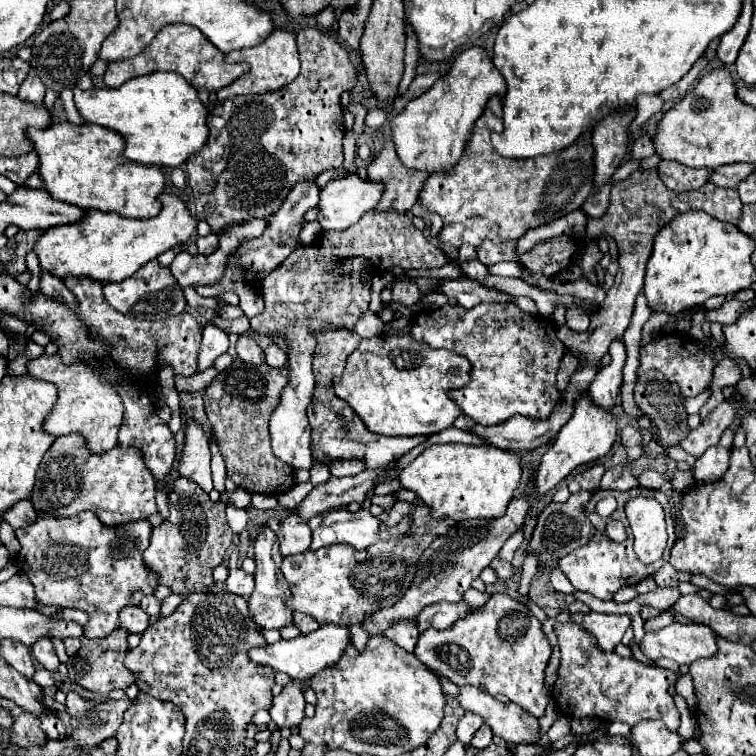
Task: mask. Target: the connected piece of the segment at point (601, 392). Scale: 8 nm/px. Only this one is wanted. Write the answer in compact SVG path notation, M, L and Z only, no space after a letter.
M615 338L609 346L611 362L609 366L603 366L595 380L589 386L589 396L597 406L603 406L605 410L611 410L617 402L619 388L623 382L623 368L625 368L625 344L621 338Z

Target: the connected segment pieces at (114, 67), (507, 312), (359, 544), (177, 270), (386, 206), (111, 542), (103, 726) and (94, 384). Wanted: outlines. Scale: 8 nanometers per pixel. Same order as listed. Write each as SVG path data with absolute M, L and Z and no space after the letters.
M169 24L169 26L163 26L157 32L157 36L153 38L153 42L149 46L145 46L145 50L141 54L137 54L135 58L121 60L121 62L109 62L103 78L105 78L105 84L109 88L117 88L117 86L121 86L123 82L127 82L135 76L151 74L151 72L157 72L157 70L177 72L193 88L205 88L207 92L217 92L217 90L229 86L231 82L235 82L243 72L249 70L249 66L225 62L223 52L217 50L197 28L187 26L187 24Z
M445 304L441 308L423 308L417 312L411 324L411 334L429 348L445 348L469 360L471 382L463 388L449 390L449 398L465 416L473 418L481 426L497 426L497 422L505 422L505 418L513 418L513 414L521 414L525 418L549 418L555 402L559 400L555 374L565 354L565 344L557 338L555 324L549 318L535 318L513 304L477 304L469 310Z
M337 508L329 512L323 518L321 526L313 532L311 548L317 550L321 546L347 542L355 546L355 550L365 550L373 542L389 538L405 538L409 534L411 534L409 516L403 516L403 520L397 522L395 526L385 526L369 510L349 512L345 508Z
M221 234L217 252L209 256L192 256L187 252L179 252L177 258L171 262L171 272L182 288L191 284L213 286L223 278L229 250L237 248L237 244L237 234Z
M387 138L381 154L369 164L367 178L385 184L383 198L375 210L407 212L417 202L417 196L421 192L421 186L429 178L429 172L417 172L405 168L403 162L399 162L397 158L397 150L393 148L391 138Z
M81 512L79 516L73 516L73 518L41 516L41 518L37 518L35 524L31 524L31 526L27 526L27 528L23 528L23 530L17 530L17 538L19 538L19 544L21 544L21 550L19 550L17 558L15 558L15 564L17 564L19 572L23 572L23 574L29 576L31 584L35 586L35 598L37 598L39 604L57 604L57 606L63 606L63 608L79 608L79 610L85 610L85 612L89 614L89 622L84 626L84 635L93 639L103 638L103 636L111 634L115 628L119 628L119 618L117 618L117 614L119 614L121 608L125 608L125 606L139 606L141 598L147 596L147 594L151 594L153 588L157 586L157 576L155 576L151 570L145 568L143 558L141 558L143 550L149 546L149 536L151 536L151 524L149 524L147 520L131 522L131 534L129 534L129 526L119 526L119 530L107 528L107 526L103 526L91 512Z
M69 692L65 706L67 710L79 710L79 720L83 720L83 724L77 730L73 730L73 734L67 738L71 740L73 748L77 748L77 746L95 746L115 736L117 728L123 722L123 712L131 706L131 702L129 698L89 702L77 696L75 692Z
M57 354L53 356L39 356L35 360L29 360L27 374L45 382L51 382L57 386L59 400L55 402L53 410L43 422L43 430L53 436L65 436L65 434L81 434L85 438L85 444L93 454L107 452L117 446L117 432L123 420L123 404L119 394L107 386L105 382L99 382L99 378L91 372L85 364L71 364L65 366Z

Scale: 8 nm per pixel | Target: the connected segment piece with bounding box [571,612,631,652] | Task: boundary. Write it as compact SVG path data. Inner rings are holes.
M597 612L571 614L571 622L589 630L597 640L597 648L601 648L603 652L613 652L631 624L629 616L625 614L617 616L617 614L597 614Z

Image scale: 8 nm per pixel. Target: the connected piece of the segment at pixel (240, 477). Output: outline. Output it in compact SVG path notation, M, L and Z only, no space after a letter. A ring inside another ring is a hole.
M235 360L225 372L215 376L203 396L213 434L227 466L227 476L237 488L251 494L283 494L295 486L293 468L285 466L273 454L269 438L269 416L279 404L279 392L287 380L287 368L271 368L267 364L249 366Z

